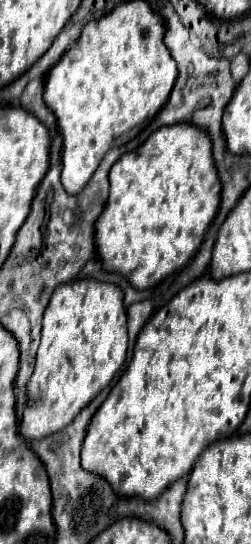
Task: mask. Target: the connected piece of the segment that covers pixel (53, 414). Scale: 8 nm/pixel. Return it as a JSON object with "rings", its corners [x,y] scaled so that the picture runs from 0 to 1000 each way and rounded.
{"rings":[[[311,511],[239,522],[215,533],[167,588],[167,625],[143,651],[143,676],[112,702],[120,743],[96,754],[96,768],[80,779],[80,798],[104,809],[159,809],[271,783],[303,768],[303,761],[462,691],[462,684],[502,662],[502,640],[510,640],[502,566],[486,548],[494,540],[462,522],[390,518],[375,511]]]}

